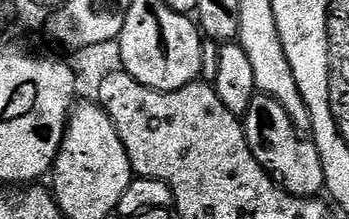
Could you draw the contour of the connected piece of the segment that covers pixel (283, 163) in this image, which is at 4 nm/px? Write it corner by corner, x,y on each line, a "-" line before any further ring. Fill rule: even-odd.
255,94
244,115
244,129
256,160
282,189
301,198
312,198
326,190
326,177
318,147
310,140
302,142
303,135
292,124
288,112
284,112
284,108
276,104
276,100
272,100
267,94

